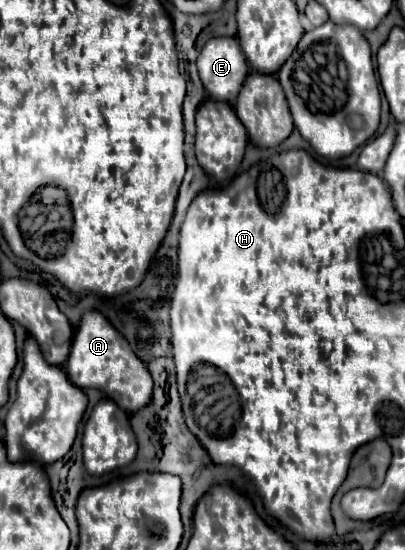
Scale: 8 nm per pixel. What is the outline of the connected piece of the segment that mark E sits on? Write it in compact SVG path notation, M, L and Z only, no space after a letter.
M234 37L210 39L198 55L198 73L210 99L236 105L236 93L248 75L248 63Z

